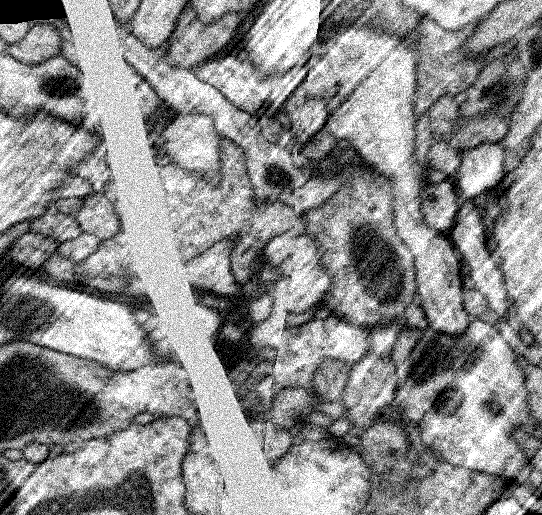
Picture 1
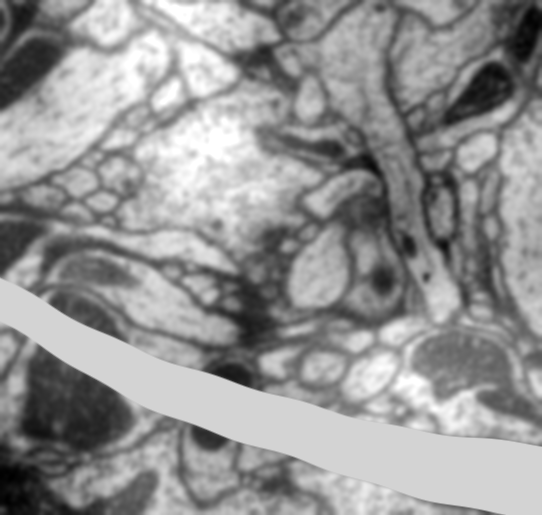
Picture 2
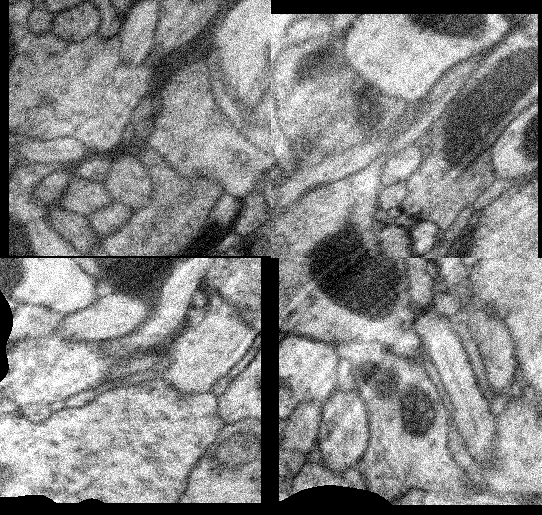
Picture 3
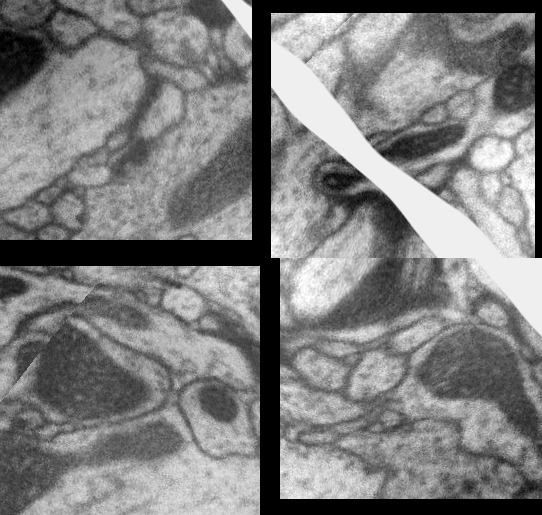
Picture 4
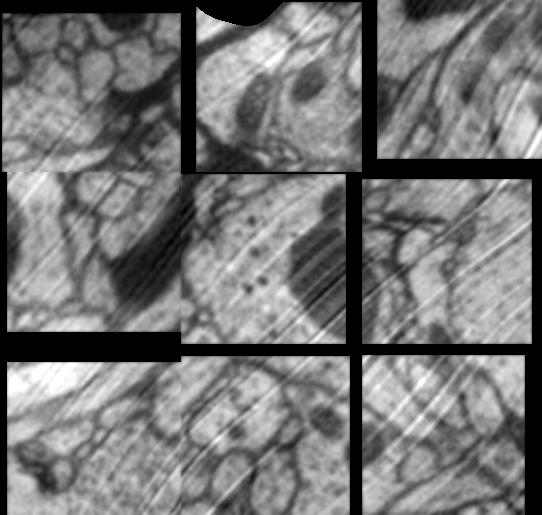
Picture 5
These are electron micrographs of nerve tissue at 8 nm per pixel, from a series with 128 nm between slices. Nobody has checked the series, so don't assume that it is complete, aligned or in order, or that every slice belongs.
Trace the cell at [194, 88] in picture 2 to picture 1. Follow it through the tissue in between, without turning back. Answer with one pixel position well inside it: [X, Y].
[271, 170]

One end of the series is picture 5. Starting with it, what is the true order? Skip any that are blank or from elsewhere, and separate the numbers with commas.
5, 3, 1, 2, 4

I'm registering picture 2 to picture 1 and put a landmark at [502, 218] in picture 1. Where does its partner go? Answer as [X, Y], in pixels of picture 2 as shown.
[495, 216]

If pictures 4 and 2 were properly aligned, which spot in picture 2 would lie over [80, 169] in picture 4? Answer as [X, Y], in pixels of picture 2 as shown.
[125, 134]

